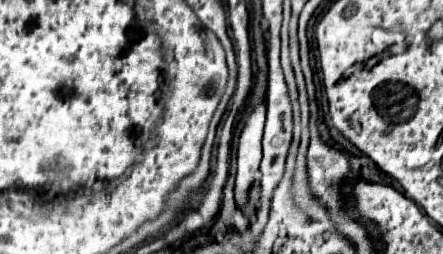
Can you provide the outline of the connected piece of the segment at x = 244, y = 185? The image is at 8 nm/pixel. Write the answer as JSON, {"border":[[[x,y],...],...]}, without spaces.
{"border":[[[259,104],[249,116],[237,148],[237,182],[235,182],[235,204],[245,208],[249,202],[249,190],[255,180],[255,170],[261,162],[261,138],[265,124],[265,104]]]}

